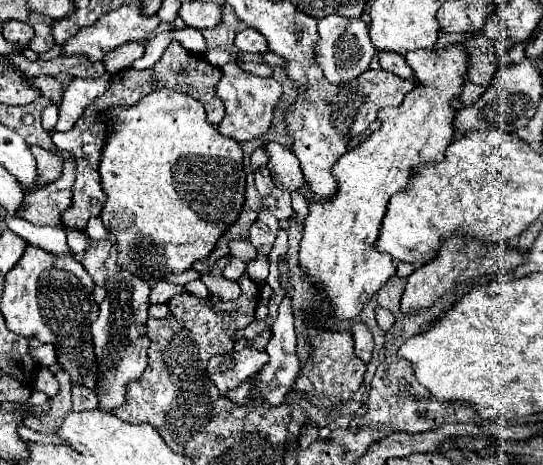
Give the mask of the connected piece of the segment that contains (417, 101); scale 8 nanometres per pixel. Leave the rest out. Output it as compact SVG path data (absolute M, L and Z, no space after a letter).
M457 42L445 48L411 50L409 54L405 54L405 60L415 72L415 88L405 96L399 108L379 110L377 118L381 120L381 128L373 132L357 148L351 148L349 154L343 154L343 158L333 166L333 176L339 182L339 192L335 192L331 198L325 198L325 200L315 198L309 204L309 216L305 218L299 262L301 262L301 268L315 280L315 284L333 302L337 320L355 318L363 310L367 300L373 294L377 294L377 290L395 274L395 262L391 260L391 256L377 252L373 246L373 242L379 236L379 226L385 216L389 198L395 192L401 192L407 188L409 176L415 166L441 160L447 146L453 142L453 134L455 134L453 122L457 114L455 106L459 102L459 94L467 82L467 72L469 72L469 54L465 46Z

